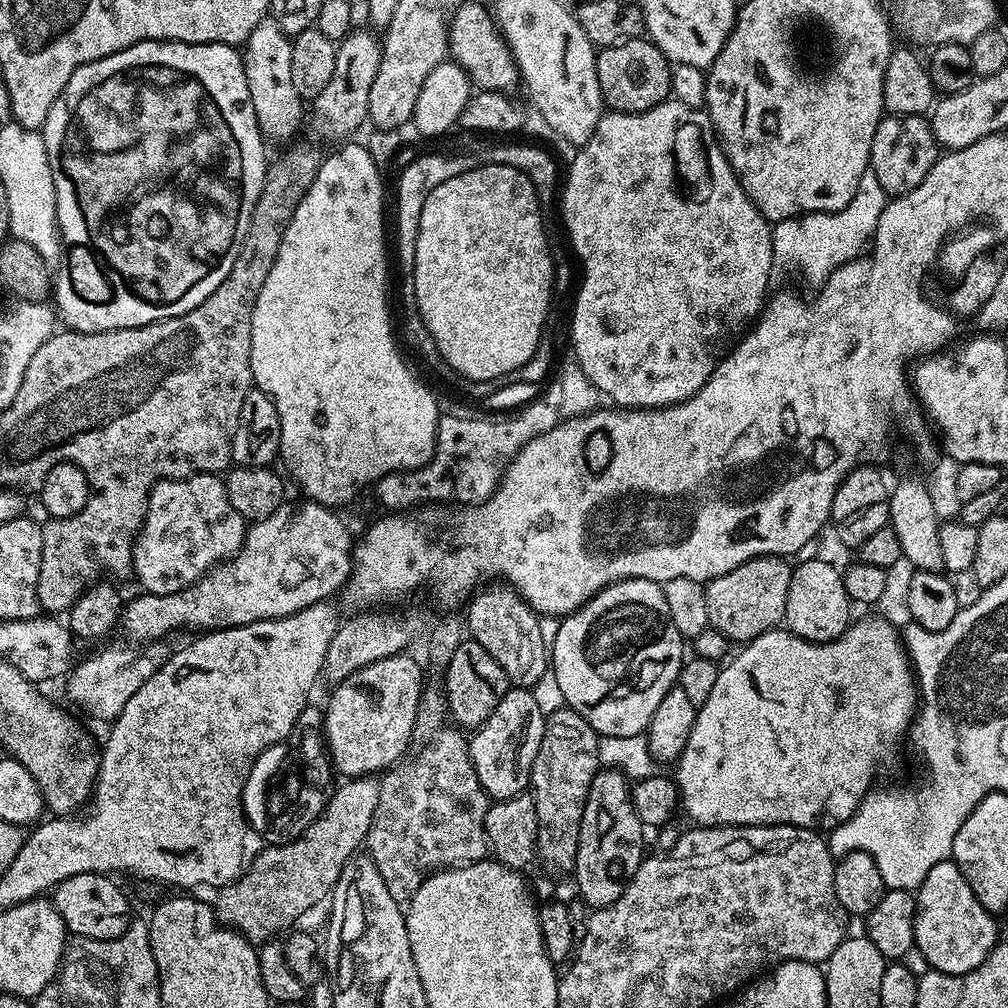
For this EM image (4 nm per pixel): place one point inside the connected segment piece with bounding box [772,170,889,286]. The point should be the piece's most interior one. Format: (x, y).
(815, 244)

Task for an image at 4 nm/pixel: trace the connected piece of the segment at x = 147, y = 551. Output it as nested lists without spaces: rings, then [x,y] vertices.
[[[201,474],[199,476],[187,476],[185,480],[160,480],[150,490],[148,495],[148,509],[144,515],[144,524],[140,527],[140,532],[136,535],[136,545],[132,547],[132,571],[134,580],[141,584],[143,591],[150,596],[158,594],[174,594],[178,590],[190,587],[195,580],[200,580],[211,570],[216,564],[220,564],[224,560],[228,560],[236,555],[236,552],[244,544],[244,534],[246,531],[246,521],[242,514],[238,514],[238,510],[234,510],[234,506],[230,506],[230,498],[224,489],[224,481],[216,474]]]

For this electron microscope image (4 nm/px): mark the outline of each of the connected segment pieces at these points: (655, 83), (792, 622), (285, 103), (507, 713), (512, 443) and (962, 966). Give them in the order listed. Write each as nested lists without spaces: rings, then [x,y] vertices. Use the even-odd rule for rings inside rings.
[[[625,38],[619,44],[601,47],[596,54],[598,90],[605,105],[614,112],[645,112],[658,106],[672,94],[672,64],[658,50],[658,46],[647,38]]]
[[[804,560],[792,569],[790,590],[786,590],[786,610],[783,623],[787,631],[811,644],[837,640],[853,623],[854,605],[846,594],[844,573],[828,560]]]
[[[275,18],[258,22],[258,26],[254,26],[250,38],[242,46],[246,82],[250,86],[254,114],[260,127],[260,135],[269,141],[291,141],[291,136],[299,130],[300,119],[304,116],[305,101],[298,94],[298,90],[294,90],[294,77],[290,75],[291,49],[289,34],[280,28]]]
[[[512,686],[494,706],[494,714],[471,733],[468,753],[474,774],[478,774],[478,782],[493,801],[509,800],[529,787],[534,758],[538,758],[538,746],[542,746],[545,719],[531,690]]]
[[[557,382],[550,383],[548,389],[541,394],[537,400],[532,400],[525,406],[521,412],[516,412],[513,416],[504,416],[501,420],[487,420],[487,418],[454,418],[453,416],[441,415],[438,426],[436,427],[436,452],[432,456],[432,460],[428,464],[423,464],[420,468],[412,468],[409,472],[391,472],[377,480],[374,485],[374,491],[376,496],[380,499],[380,504],[384,507],[384,510],[391,510],[393,513],[400,514],[405,510],[412,510],[408,508],[416,508],[419,504],[456,504],[452,506],[475,506],[484,503],[492,497],[493,492],[500,484],[500,477],[502,475],[502,469],[507,465],[508,461],[512,457],[516,456],[522,450],[522,446],[526,446],[526,442],[530,442],[534,438],[538,438],[542,434],[546,434],[555,424],[560,423],[562,417],[560,415],[560,409],[562,407],[561,401],[561,387]]]
[[[941,858],[938,866],[926,874],[916,898],[916,942],[914,947],[922,950],[932,970],[961,976],[986,962],[986,958],[998,943],[997,917],[987,912],[974,898],[970,882],[951,859]]]

